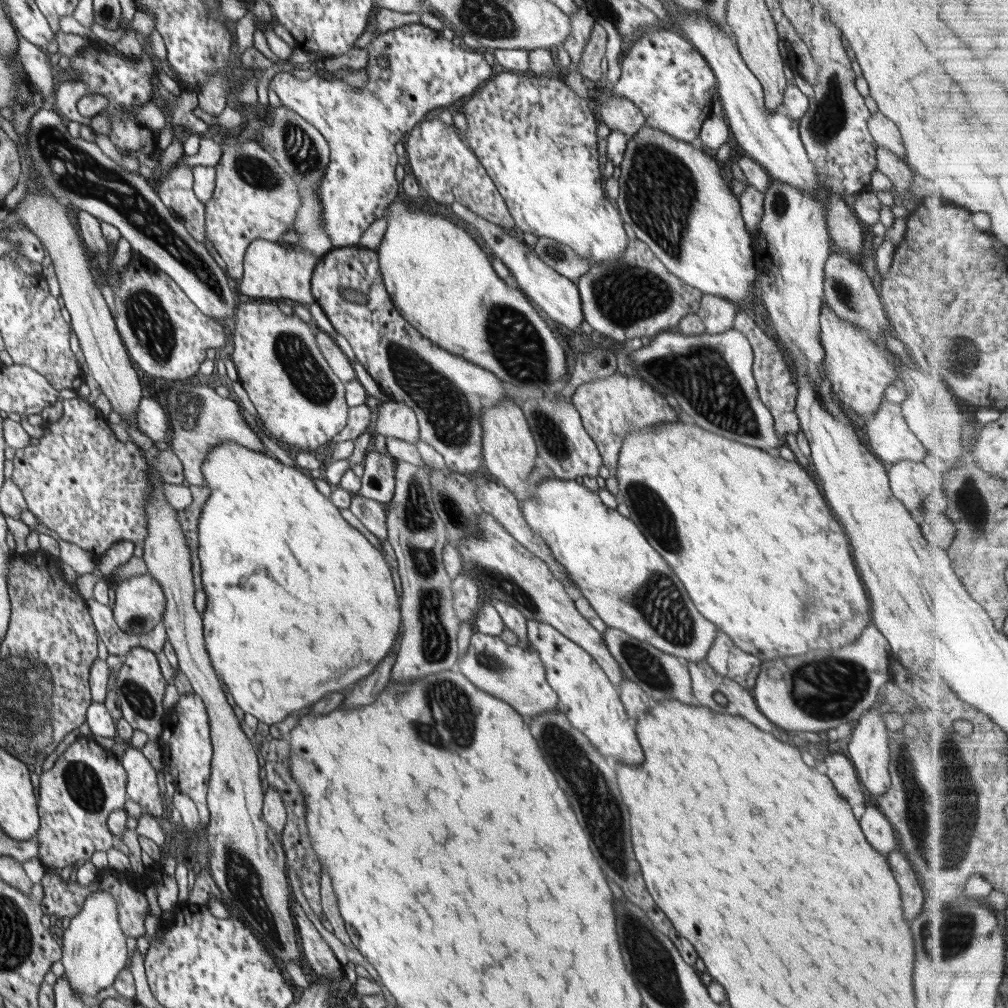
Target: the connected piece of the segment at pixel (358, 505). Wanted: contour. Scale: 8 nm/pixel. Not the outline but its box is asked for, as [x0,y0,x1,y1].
[349,494,387,541]

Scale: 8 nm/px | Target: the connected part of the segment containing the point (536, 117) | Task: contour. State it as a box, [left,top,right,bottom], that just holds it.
[463,69,629,264]

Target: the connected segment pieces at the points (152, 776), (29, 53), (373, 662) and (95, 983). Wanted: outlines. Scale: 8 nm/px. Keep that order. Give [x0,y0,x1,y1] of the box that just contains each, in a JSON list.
[[120,746,168,818],[18,33,56,98],[198,440,402,724],[61,891,128,998]]

